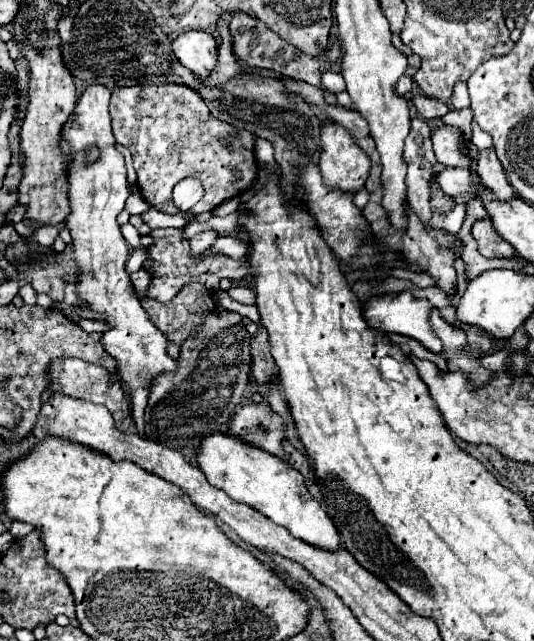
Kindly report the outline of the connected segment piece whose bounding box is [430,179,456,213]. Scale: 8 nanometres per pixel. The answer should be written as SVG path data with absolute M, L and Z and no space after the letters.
M432 179L432 199L430 199L430 205L432 205L432 209L438 209L438 211L450 211L452 207L454 207L454 199L452 197L448 197L446 193L442 193L442 189L438 189L438 185L436 185L436 181Z

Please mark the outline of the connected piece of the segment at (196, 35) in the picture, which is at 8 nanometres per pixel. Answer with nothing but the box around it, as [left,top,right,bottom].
[172,31,218,77]

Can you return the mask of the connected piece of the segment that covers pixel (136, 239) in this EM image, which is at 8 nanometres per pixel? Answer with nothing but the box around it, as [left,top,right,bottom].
[120,223,140,249]

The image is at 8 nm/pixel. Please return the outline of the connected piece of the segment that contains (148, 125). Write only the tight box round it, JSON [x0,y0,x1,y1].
[110,85,258,213]

